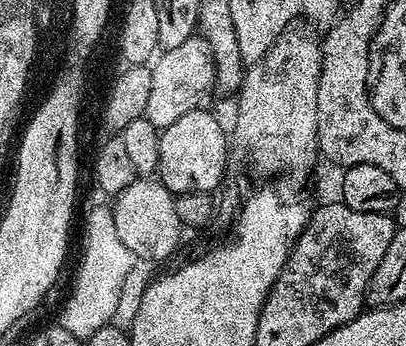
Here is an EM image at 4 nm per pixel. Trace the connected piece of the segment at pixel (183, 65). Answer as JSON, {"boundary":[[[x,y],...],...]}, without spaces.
{"boundary":[[[192,38],[176,46],[176,50],[162,52],[150,68],[152,90],[148,90],[146,120],[159,130],[172,126],[172,122],[184,118],[184,114],[203,103],[202,99],[216,88],[216,69],[210,48],[205,40]]]}

